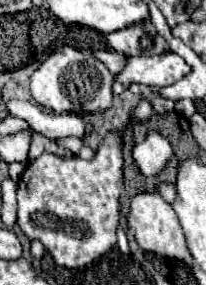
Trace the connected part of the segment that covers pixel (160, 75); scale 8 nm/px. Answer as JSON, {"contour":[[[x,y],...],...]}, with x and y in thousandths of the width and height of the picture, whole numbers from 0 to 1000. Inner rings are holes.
{"contour":[[[835,179],[786,193],[728,193],[728,200],[621,200],[602,214],[602,242],[553,263],[573,291],[592,291],[612,312],[650,291],[728,298],[728,305],[806,305],[883,277],[922,235],[893,221],[893,207]]]}

